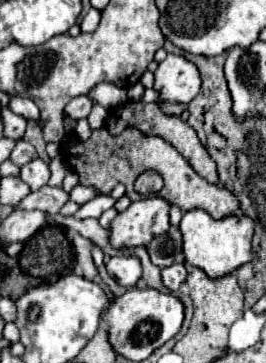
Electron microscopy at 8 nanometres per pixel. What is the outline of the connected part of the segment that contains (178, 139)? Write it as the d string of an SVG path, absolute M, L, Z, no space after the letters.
M126 101L124 105L118 105L110 111L110 117L106 121L106 129L112 133L112 135L118 135L124 127L138 127L144 135L160 135L162 139L166 139L170 145L176 147L176 151L192 165L192 169L204 177L208 183L218 183L218 173L216 173L216 163L210 159L208 151L204 149L204 145L200 143L196 131L186 123L182 121L180 117L176 115L164 115L158 107L158 103L142 103L142 101Z

